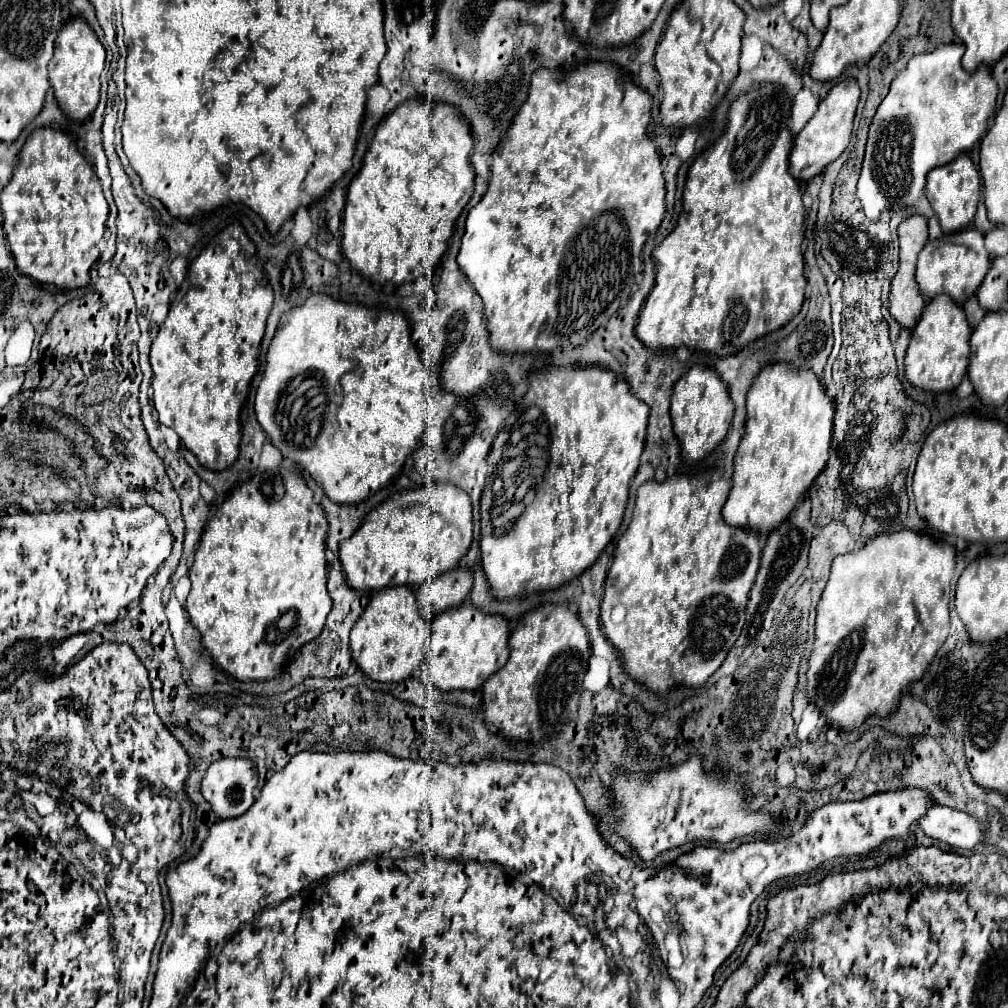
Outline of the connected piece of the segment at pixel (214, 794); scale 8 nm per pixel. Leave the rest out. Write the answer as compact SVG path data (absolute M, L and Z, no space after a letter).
M219 758L215 760L201 782L201 794L211 804L219 818L231 818L247 812L253 804L253 790L257 786L257 768L249 758Z

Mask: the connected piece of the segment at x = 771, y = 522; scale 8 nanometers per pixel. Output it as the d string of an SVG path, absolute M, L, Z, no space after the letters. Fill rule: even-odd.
M777 362L773 366L763 368L759 372L759 376L755 378L749 394L747 394L747 424L745 424L745 434L743 434L741 444L739 444L737 454L735 454L733 490L729 492L729 498L723 506L723 520L733 528L749 528L749 530L755 530L755 532L773 532L777 526L781 526L781 522L785 522L785 518L789 518L789 514L795 510L795 506L803 500L803 494L807 492L807 488L813 484L813 480L825 468L827 458L829 458L829 448L831 448L831 432L833 432L833 400L825 394L823 384L815 378L815 374L811 370L801 370L801 374L793 374L793 370L789 370L789 366L785 366L785 362Z

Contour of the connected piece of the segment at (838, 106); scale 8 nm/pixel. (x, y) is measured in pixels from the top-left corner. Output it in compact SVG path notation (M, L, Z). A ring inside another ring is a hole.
M845 78L839 84L831 88L825 100L819 102L819 108L815 116L805 124L805 128L795 136L791 156L789 156L789 166L793 178L807 182L813 176L821 174L835 158L841 156L841 152L847 148L851 140L851 130L853 130L853 118L859 102L859 86L855 78Z

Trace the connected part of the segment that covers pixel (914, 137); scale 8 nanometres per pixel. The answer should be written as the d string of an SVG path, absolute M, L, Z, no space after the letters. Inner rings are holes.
M953 42L935 48L933 52L915 54L907 66L897 74L891 84L889 94L879 104L873 122L869 126L869 138L865 148L865 160L861 168L861 176L857 182L857 198L861 200L863 212L869 220L877 222L885 210L899 210L913 206L921 196L927 182L929 170L951 162L957 154L971 150L981 136L987 132L989 120L995 114L997 104L997 82L991 76L987 66L981 66L977 72L967 72L961 66L963 44ZM905 134L911 134L909 152L905 154Z

